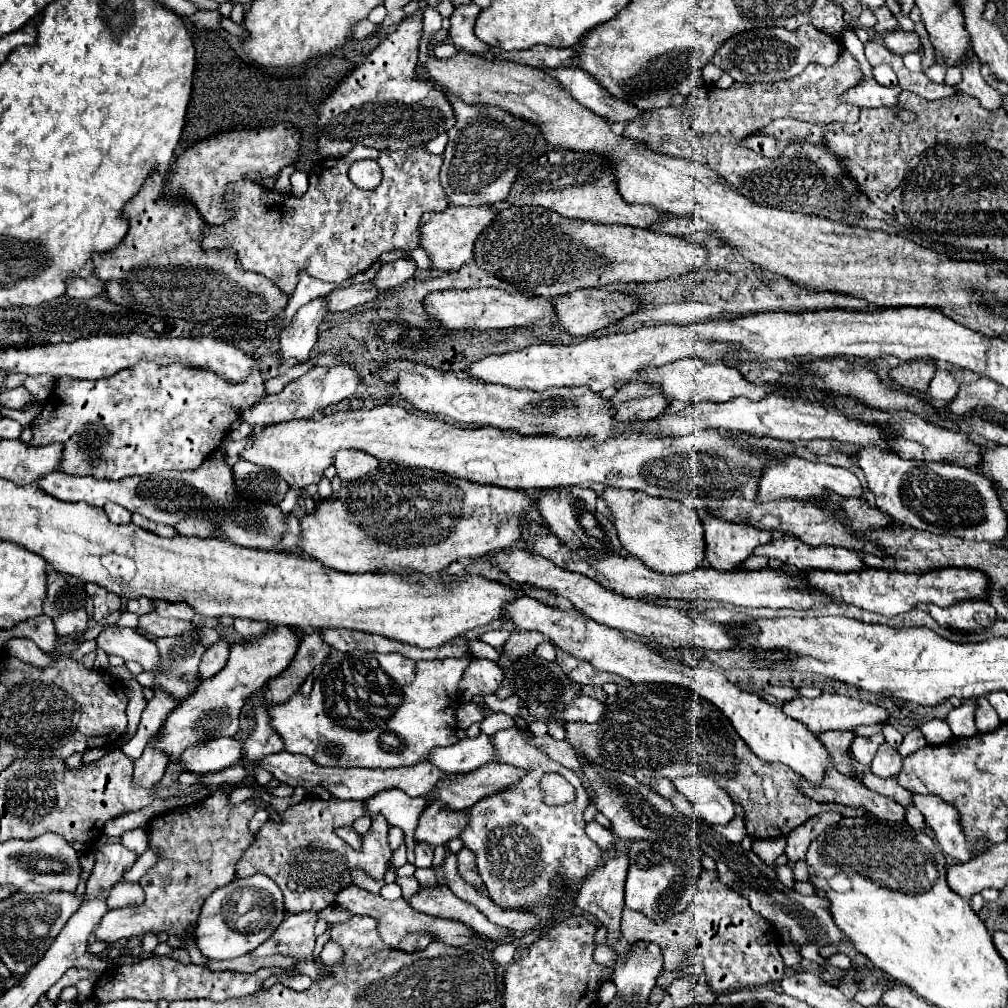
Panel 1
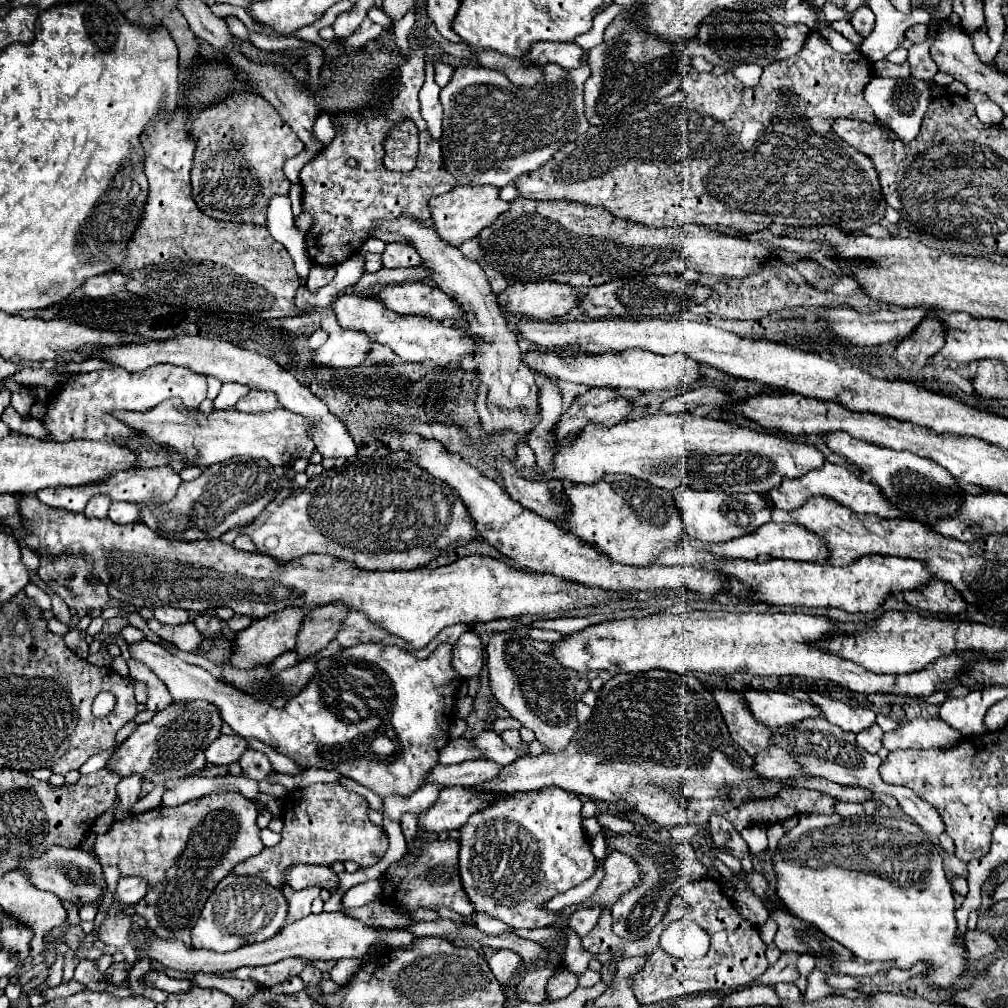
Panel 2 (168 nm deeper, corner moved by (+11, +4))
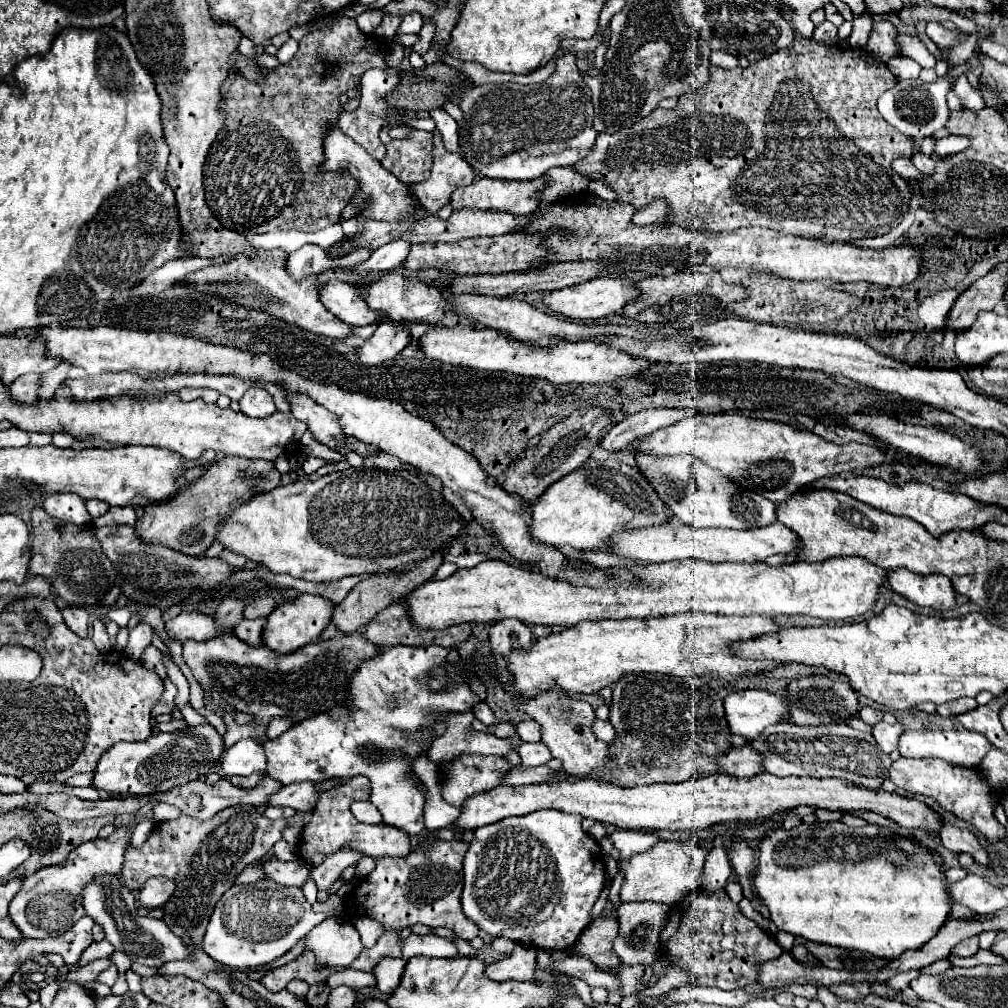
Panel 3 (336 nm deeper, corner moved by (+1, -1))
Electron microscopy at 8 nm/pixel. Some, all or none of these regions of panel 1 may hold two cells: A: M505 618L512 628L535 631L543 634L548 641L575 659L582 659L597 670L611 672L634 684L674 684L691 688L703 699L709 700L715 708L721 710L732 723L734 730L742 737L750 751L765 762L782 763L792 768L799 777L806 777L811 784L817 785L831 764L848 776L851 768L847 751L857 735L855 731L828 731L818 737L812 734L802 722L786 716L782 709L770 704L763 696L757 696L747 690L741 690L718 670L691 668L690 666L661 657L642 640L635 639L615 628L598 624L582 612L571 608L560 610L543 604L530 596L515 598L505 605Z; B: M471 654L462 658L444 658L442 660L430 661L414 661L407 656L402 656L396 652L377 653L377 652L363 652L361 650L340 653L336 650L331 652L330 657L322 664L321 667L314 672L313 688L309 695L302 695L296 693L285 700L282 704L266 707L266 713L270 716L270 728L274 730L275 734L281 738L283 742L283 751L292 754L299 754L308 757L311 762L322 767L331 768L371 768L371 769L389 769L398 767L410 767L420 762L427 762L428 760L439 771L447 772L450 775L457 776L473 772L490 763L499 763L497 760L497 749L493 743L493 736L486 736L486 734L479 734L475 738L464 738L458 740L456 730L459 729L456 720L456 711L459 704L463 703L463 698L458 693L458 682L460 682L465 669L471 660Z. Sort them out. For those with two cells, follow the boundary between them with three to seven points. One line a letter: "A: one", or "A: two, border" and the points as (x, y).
A: two, border (818, 737), (830, 756), (832, 763)
B: two, border (459, 741), (437, 747), (429, 755), (428, 759)

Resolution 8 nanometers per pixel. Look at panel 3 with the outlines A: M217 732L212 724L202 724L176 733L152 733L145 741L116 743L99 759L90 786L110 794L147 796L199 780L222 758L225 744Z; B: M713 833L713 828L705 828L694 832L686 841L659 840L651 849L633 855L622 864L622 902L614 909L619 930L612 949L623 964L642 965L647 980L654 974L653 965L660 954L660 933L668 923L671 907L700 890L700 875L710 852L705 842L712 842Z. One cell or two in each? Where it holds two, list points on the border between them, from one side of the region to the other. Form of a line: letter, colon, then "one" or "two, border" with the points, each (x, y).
A: one
B: two, border (622, 902), (648, 900), (666, 903), (670, 907)

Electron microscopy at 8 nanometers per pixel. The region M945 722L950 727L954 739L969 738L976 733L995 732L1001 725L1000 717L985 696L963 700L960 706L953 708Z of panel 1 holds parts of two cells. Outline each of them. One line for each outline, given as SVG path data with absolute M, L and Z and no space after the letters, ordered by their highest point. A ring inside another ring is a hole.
M985 696L975 697L975 724L978 727L978 733L995 732L1001 725L1000 717L994 710L990 702L986 701Z
M973 698L963 700L960 706L953 708L945 722L950 727L954 739L969 738L978 733L978 727L975 724L976 701Z

